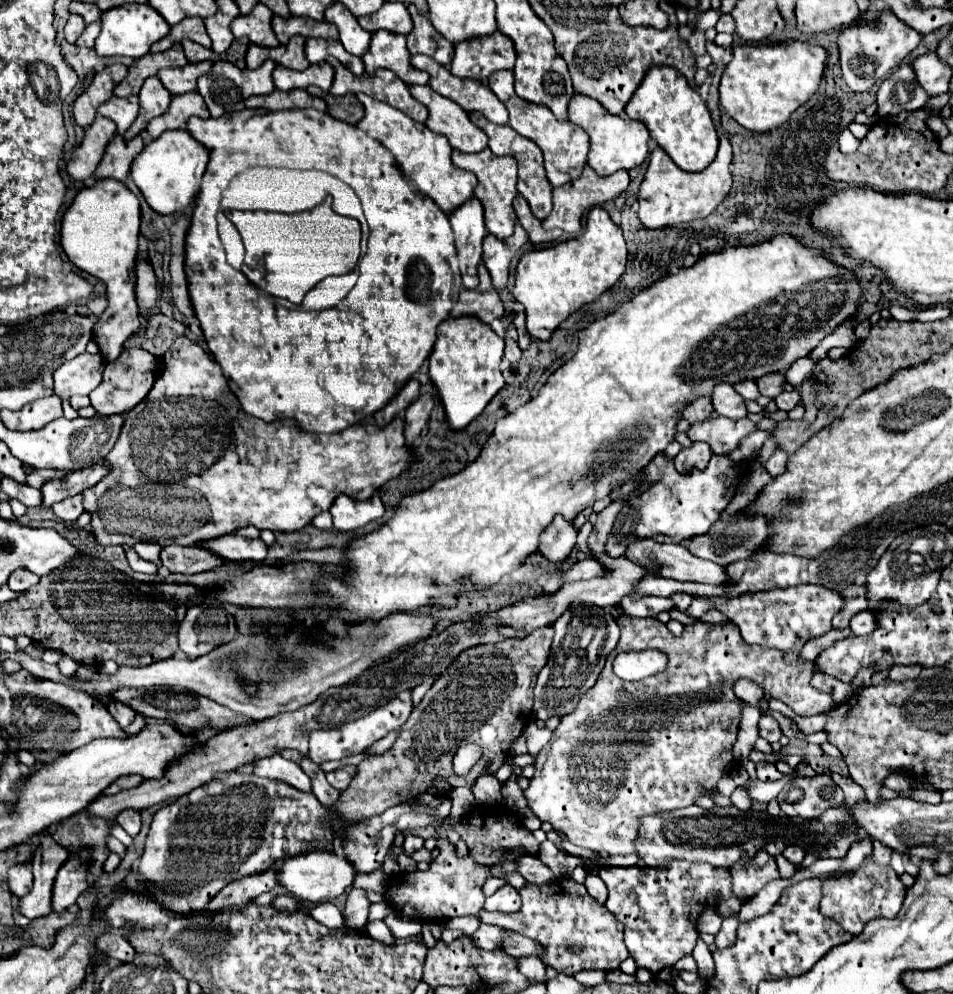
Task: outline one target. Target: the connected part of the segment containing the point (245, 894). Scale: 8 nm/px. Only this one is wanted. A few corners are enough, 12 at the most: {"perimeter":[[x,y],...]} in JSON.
{"perimeter":[[279,864],[227,884],[207,910],[243,906],[277,886]]}

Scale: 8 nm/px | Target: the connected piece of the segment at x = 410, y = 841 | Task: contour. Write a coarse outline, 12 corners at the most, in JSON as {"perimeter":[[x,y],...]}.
{"perimeter":[[405,836],[403,852],[411,856],[423,848],[423,838]]}

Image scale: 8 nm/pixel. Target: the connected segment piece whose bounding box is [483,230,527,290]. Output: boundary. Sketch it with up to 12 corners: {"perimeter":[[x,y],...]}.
{"perimeter":[[525,232],[509,240],[487,234],[483,262],[493,278],[495,290],[509,280],[515,252],[525,244]]}

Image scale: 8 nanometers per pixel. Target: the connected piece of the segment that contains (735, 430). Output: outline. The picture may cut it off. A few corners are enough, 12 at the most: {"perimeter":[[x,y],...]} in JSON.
{"perimeter":[[723,416],[693,424],[691,440],[729,454],[757,426],[749,418]]}

